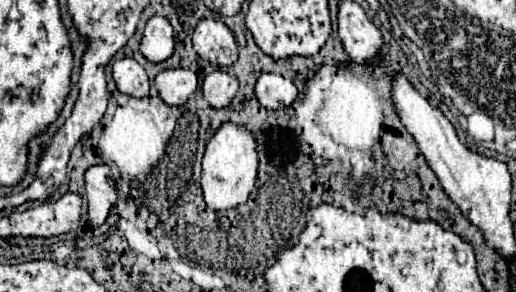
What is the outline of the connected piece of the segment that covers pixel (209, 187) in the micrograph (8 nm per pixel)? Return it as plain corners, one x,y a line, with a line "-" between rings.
224,122
214,136
210,138
204,158
202,158
202,192
204,192
204,200
212,210
228,210
234,206
240,206
248,200
248,194
254,190
256,184
256,174
258,174
258,148
256,148
256,138
252,136
252,132
242,126
242,124
234,124
234,122

